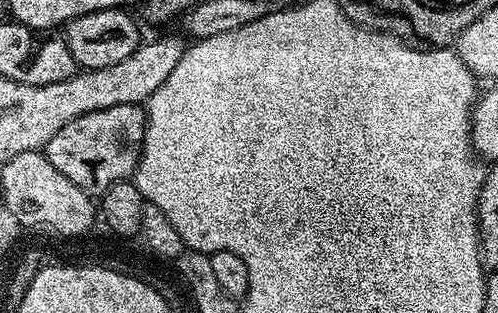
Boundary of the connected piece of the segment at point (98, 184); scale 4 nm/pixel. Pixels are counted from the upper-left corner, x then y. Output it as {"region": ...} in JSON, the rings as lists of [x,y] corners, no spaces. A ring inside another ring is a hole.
{"region":[[[115,104],[115,108],[99,108],[95,112],[87,112],[79,116],[79,120],[71,120],[71,124],[63,124],[55,136],[45,145],[44,153],[51,164],[71,184],[83,188],[91,196],[100,196],[105,193],[111,184],[123,182],[134,177],[137,161],[141,159],[141,146],[145,143],[145,110],[138,104]]]}

